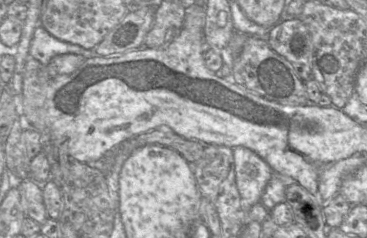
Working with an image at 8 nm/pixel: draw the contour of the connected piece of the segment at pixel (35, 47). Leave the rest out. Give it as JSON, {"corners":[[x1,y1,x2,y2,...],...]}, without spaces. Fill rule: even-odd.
{"corners":[[43,25,36,27,29,49,29,56,47,66,52,58,62,54,78,54,86,59,92,57,94,50,87,50,79,45,61,41,52,36]]}

